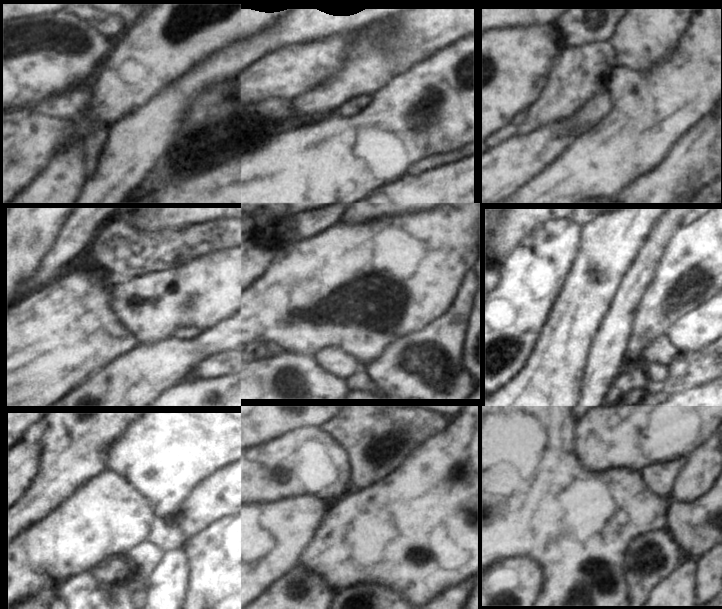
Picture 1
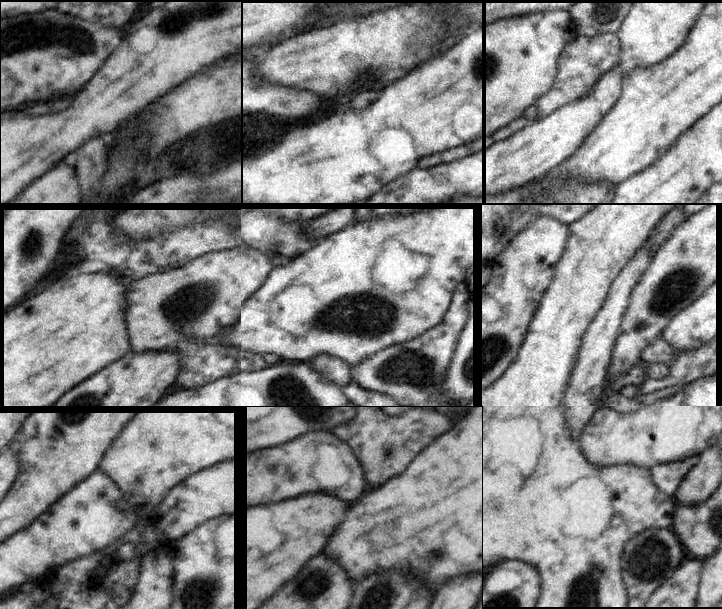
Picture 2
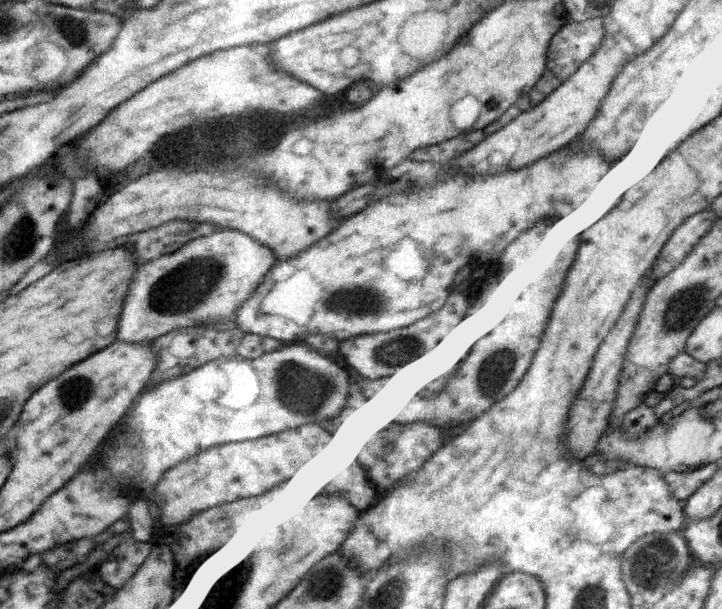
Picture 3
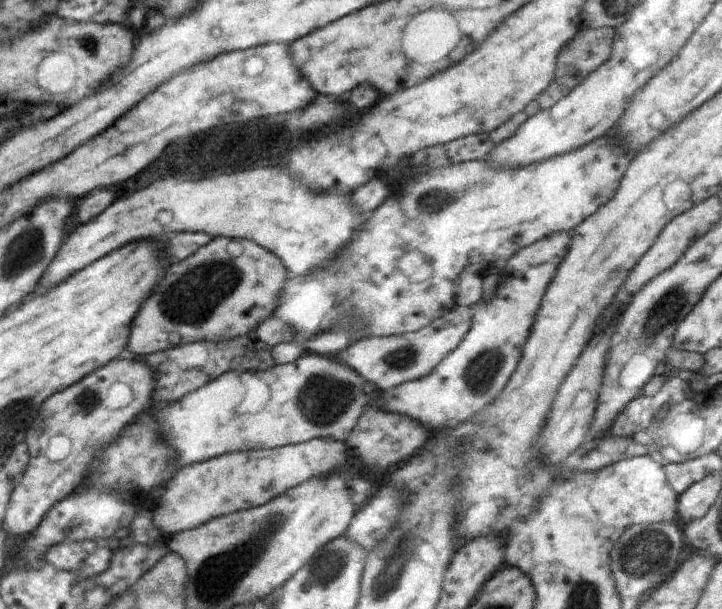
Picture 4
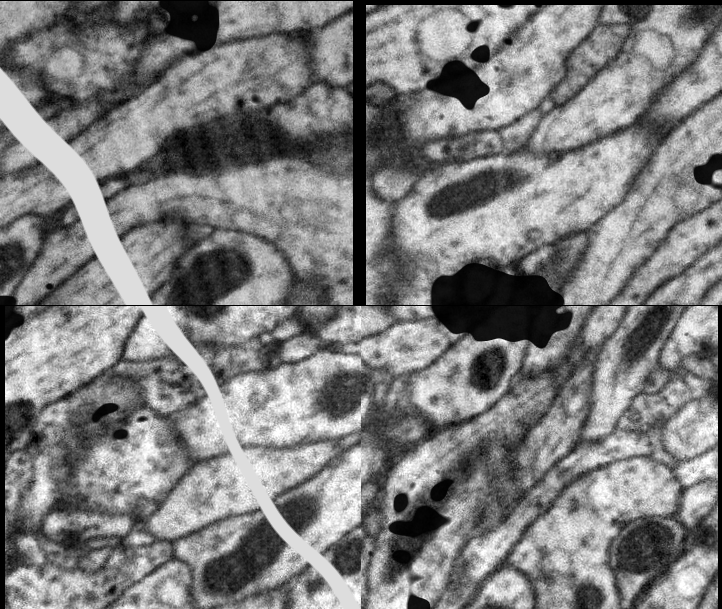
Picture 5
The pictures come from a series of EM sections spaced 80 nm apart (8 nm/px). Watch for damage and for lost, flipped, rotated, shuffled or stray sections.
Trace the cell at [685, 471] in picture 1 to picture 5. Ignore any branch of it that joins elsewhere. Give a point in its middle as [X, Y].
[697, 501]

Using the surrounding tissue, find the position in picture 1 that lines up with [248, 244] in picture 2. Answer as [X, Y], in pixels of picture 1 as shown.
[255, 232]

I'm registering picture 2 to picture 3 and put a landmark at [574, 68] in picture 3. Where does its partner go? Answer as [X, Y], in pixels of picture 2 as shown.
[588, 80]

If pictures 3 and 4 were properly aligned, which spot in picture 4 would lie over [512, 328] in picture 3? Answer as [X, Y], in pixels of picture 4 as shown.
[504, 321]

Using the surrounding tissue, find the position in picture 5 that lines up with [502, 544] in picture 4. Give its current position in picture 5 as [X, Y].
[504, 539]

